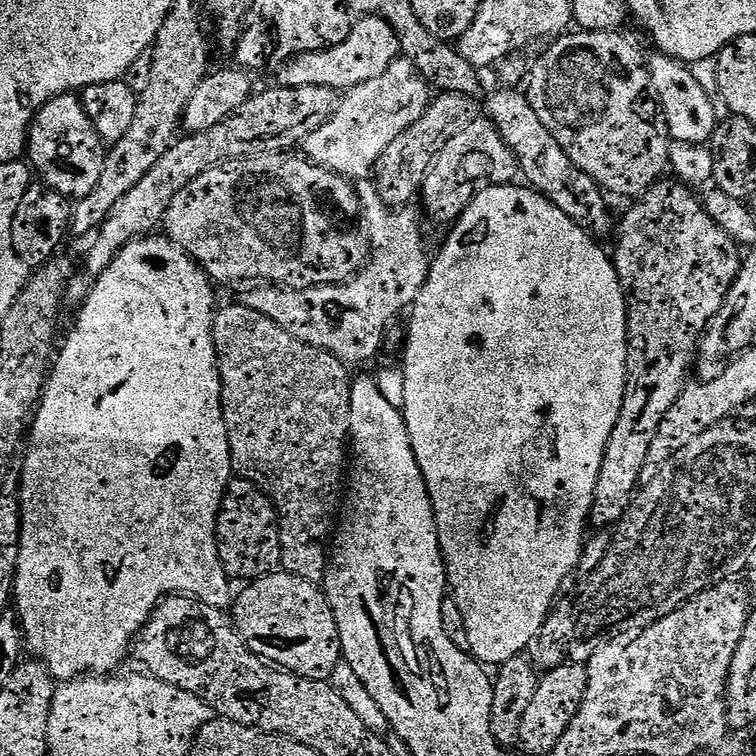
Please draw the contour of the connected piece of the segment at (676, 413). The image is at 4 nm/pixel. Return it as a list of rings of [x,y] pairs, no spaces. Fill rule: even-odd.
[[[736,358],[731,361],[725,376],[716,376],[709,384],[685,383],[684,389],[678,394],[674,406],[666,410],[666,418],[662,418],[662,426],[658,426],[658,434],[654,442],[650,442],[650,454],[646,466],[640,475],[641,481],[651,480],[659,465],[665,464],[673,454],[682,450],[686,442],[698,438],[710,426],[714,426],[718,421],[731,417],[736,408],[736,400],[743,398],[744,394],[750,390],[750,380],[748,378],[748,364],[744,358]]]

